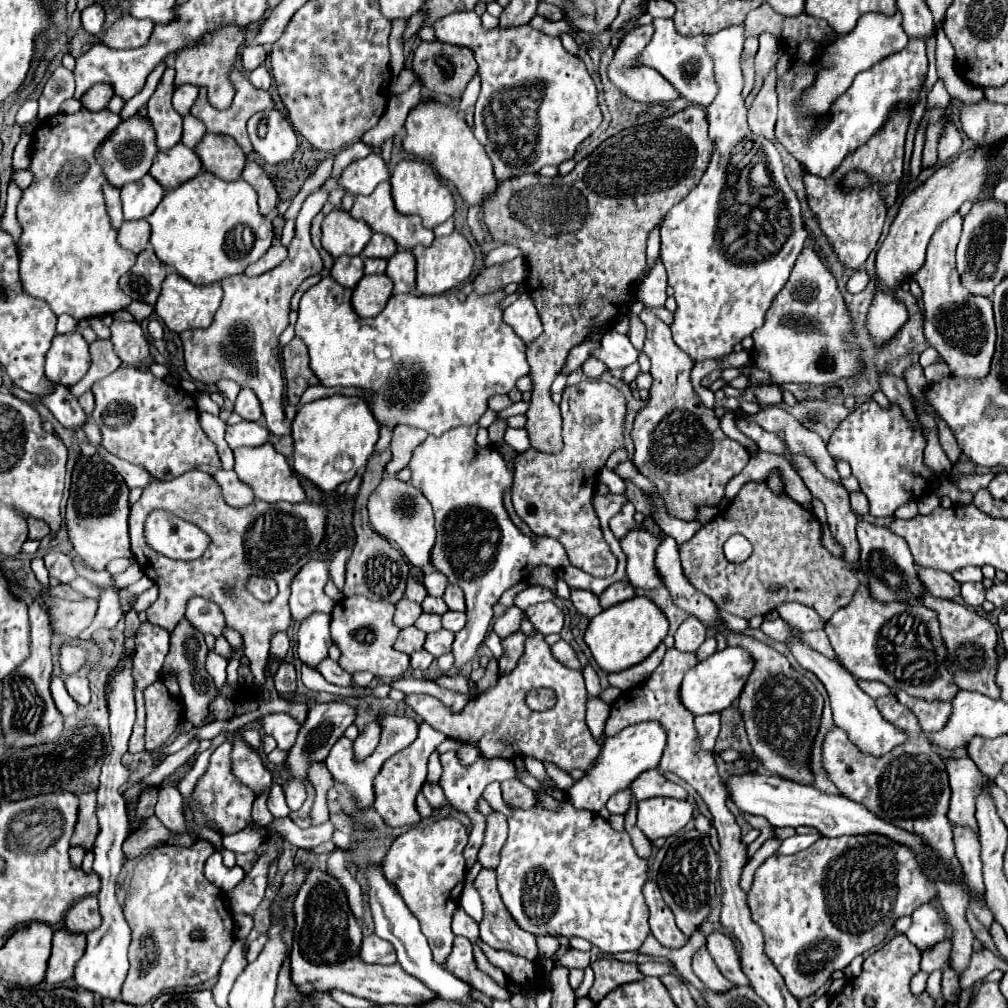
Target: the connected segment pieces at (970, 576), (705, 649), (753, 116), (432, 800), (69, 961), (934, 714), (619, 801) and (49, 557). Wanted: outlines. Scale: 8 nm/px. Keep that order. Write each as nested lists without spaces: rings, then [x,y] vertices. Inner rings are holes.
[[[961,568],[961,572],[953,572],[953,578],[961,584],[965,582],[981,582],[983,580],[983,574],[981,574],[981,568]]]
[[[707,637],[703,644],[696,651],[696,656],[699,661],[707,659],[709,656],[716,652],[716,640],[715,637]]]
[[[775,68],[767,76],[761,92],[753,100],[753,106],[749,108],[747,120],[749,128],[753,128],[755,134],[765,136],[769,140],[775,140],[775,120],[777,120],[777,94],[775,94]]]
[[[425,782],[425,784],[421,786],[421,792],[423,792],[423,796],[429,800],[429,804],[431,804],[433,808],[439,808],[439,806],[445,802],[443,788],[441,788],[439,784],[435,784],[435,782]]]
[[[65,928],[55,930],[53,934],[53,950],[45,974],[45,982],[61,984],[73,976],[75,962],[85,952],[85,934],[67,932]]]
[[[897,690],[895,696],[901,704],[905,704],[917,716],[919,726],[925,732],[937,732],[945,726],[945,722],[949,718],[949,708],[947,708],[945,700],[923,700],[923,698],[909,696],[903,690]]]
[[[621,790],[617,792],[615,796],[611,796],[611,800],[607,802],[607,810],[611,814],[621,814],[625,816],[627,810],[629,810],[629,802],[631,802],[631,796],[627,796],[627,790]]]
[[[55,550],[53,552],[47,552],[43,556],[43,560],[45,560],[45,566],[49,570],[49,576],[55,576],[63,584],[71,582],[77,576],[75,570],[73,570],[71,560],[63,552],[55,552]]]

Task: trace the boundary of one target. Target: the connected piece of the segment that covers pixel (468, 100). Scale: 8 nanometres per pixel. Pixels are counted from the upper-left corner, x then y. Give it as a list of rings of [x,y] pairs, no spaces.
[[[477,72],[473,79],[468,83],[459,103],[460,111],[464,111],[467,108],[474,106],[480,92],[480,76]]]

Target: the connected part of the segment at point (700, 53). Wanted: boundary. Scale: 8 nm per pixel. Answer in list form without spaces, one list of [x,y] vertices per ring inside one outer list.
[[[655,18],[653,26],[655,26],[655,34],[653,34],[653,40],[649,42],[649,46],[645,48],[645,52],[641,54],[641,62],[645,66],[655,68],[665,80],[669,80],[669,84],[685,100],[699,104],[699,106],[711,104],[717,94],[717,86],[713,82],[713,62],[703,48],[703,36],[701,34],[691,36],[691,38],[679,36],[673,28],[673,20],[669,20],[669,18]]]

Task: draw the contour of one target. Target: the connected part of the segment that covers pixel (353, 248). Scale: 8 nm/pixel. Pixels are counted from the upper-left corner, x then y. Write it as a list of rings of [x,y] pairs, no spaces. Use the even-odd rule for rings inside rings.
[[[335,208],[325,216],[321,230],[323,248],[333,258],[359,256],[373,236],[373,230],[365,222],[351,218],[351,214],[341,208]]]

